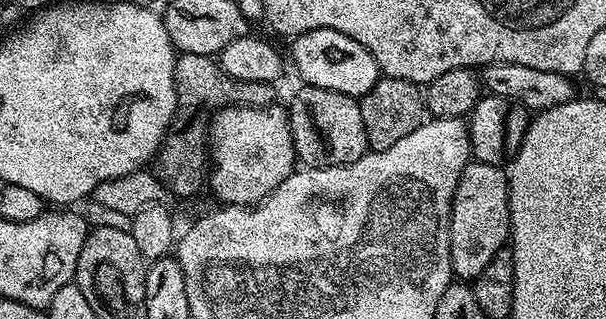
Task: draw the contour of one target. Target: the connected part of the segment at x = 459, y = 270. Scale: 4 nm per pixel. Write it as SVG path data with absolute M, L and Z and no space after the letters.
M471 162L464 166L450 211L450 270L459 281L473 282L496 258L500 249L507 247L510 238L510 182L507 173L497 164Z

